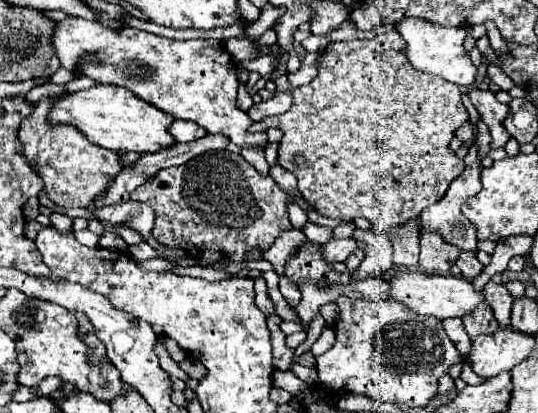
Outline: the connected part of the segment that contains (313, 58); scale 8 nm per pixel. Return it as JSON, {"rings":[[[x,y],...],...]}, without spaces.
{"rings":[[[326,50],[306,52],[304,56],[300,56],[300,68],[296,72],[288,74],[290,86],[296,88],[296,86],[302,86],[302,84],[312,82],[316,78],[316,74],[318,74],[318,66],[320,66],[320,60],[322,60],[324,54],[326,54]]]}

